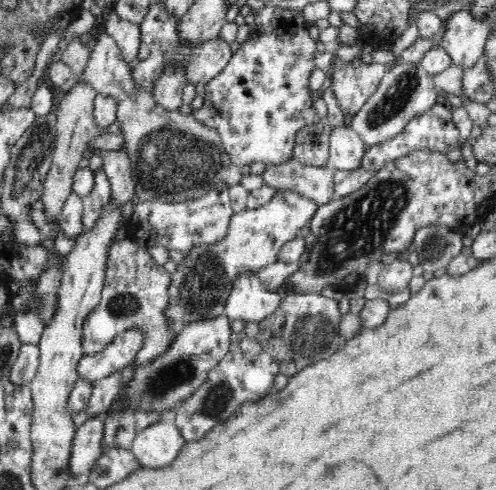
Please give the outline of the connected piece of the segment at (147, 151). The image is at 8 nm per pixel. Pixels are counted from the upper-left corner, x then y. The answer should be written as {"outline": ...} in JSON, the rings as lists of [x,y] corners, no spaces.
{"outline":[[[100,30],[96,46],[90,48],[90,60],[84,72],[78,76],[71,75],[68,82],[57,90],[67,93],[78,82],[116,101],[117,128],[125,138],[126,153],[131,162],[135,201],[193,201],[221,183],[229,188],[240,185],[243,172],[226,152],[220,133],[192,115],[160,106],[153,91],[138,85],[132,77],[132,67],[123,60],[120,47],[104,30]]]}

